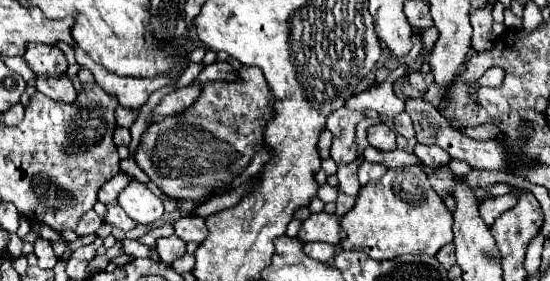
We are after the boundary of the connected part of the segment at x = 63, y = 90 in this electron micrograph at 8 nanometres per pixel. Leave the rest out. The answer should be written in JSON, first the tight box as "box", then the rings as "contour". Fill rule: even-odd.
{"box":[35,75,77,103],"contour":[[[67,75],[61,77],[37,77],[35,79],[35,87],[37,91],[41,91],[43,95],[55,99],[55,101],[67,101],[71,103],[77,97],[77,91],[71,83],[71,79]]]}

